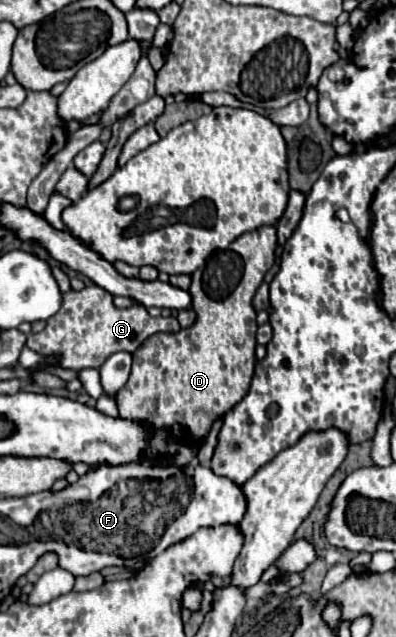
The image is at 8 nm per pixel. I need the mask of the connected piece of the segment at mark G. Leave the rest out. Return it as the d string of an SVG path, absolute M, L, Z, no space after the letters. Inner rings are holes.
M90 284L84 290L64 292L62 308L48 320L48 326L38 334L28 334L28 348L42 356L60 356L60 366L70 370L100 368L114 352L134 352L148 336L158 332L178 332L180 324L176 318L152 318L144 306L136 304L130 308L116 308L112 294L104 288Z

